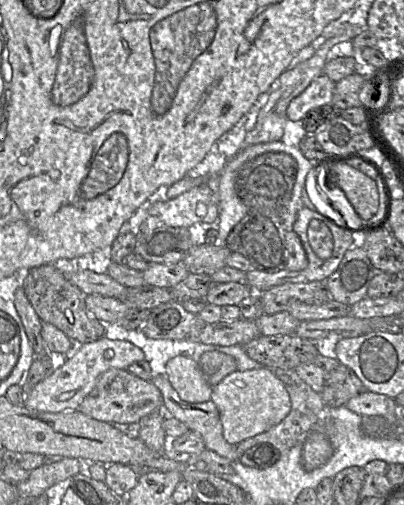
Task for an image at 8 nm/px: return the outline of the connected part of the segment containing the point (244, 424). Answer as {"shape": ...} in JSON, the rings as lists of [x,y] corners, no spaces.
{"shape":[[[267,367],[236,370],[213,387],[210,400],[216,405],[222,423],[223,437],[237,444],[279,424],[290,412],[289,394],[276,374]]]}

